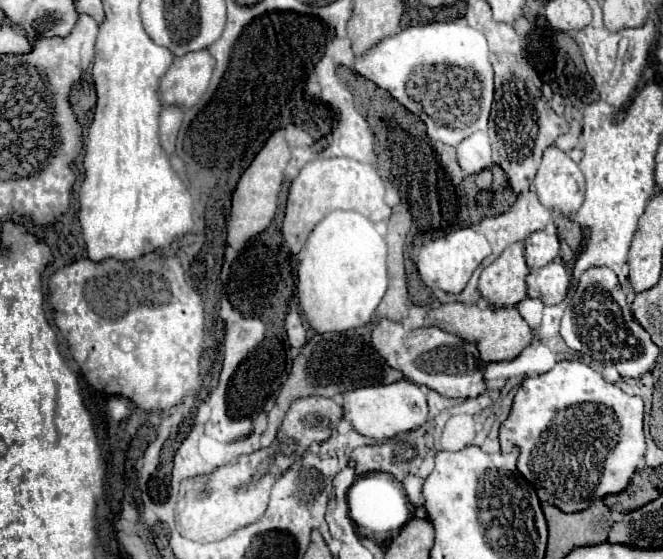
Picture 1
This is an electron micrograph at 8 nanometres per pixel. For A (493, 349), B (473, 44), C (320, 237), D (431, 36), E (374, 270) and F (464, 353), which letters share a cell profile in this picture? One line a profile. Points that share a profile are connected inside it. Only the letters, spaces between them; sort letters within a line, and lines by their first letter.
A
B D
C E
F

